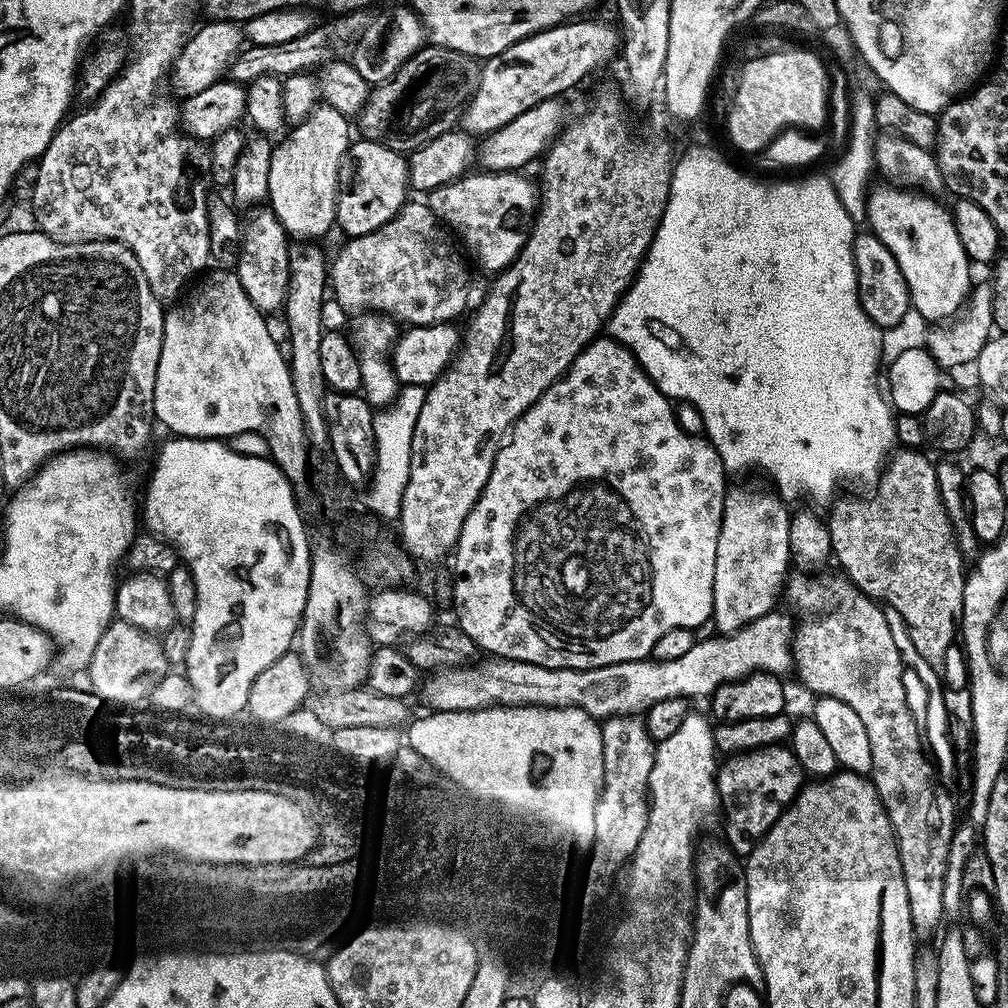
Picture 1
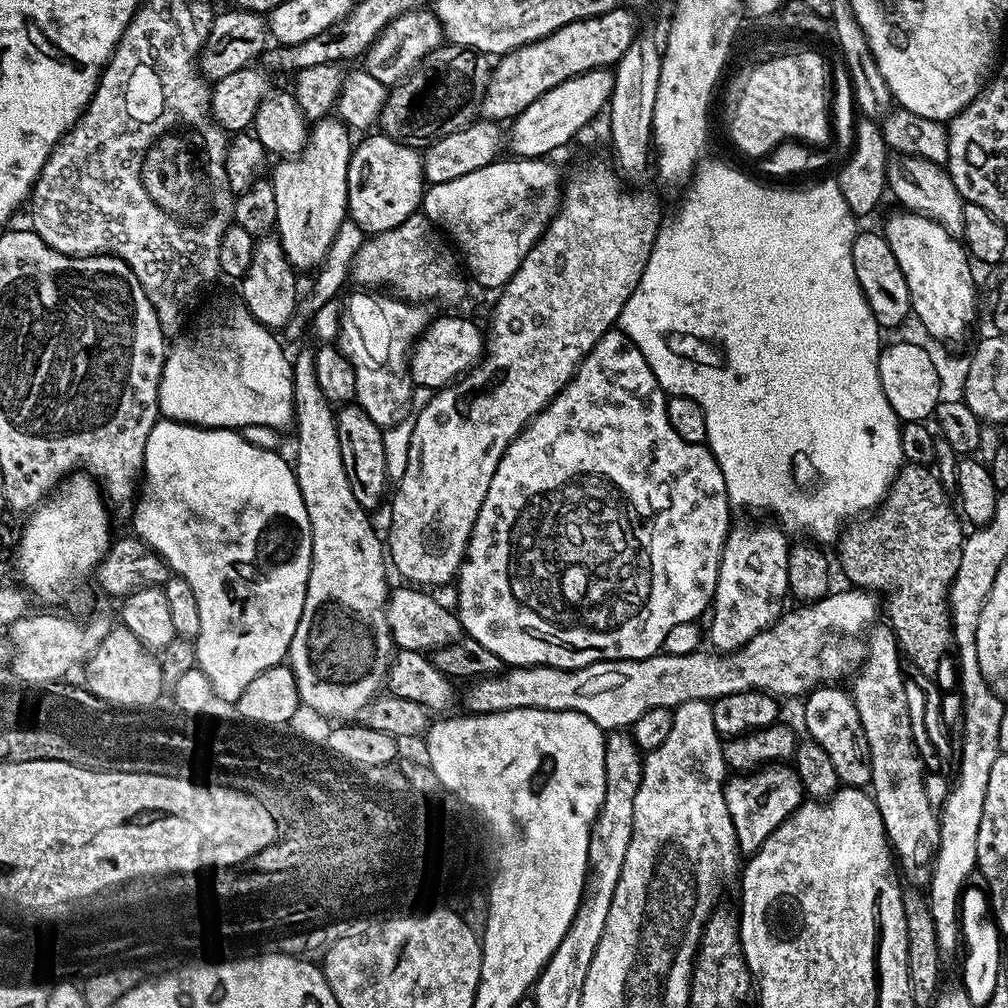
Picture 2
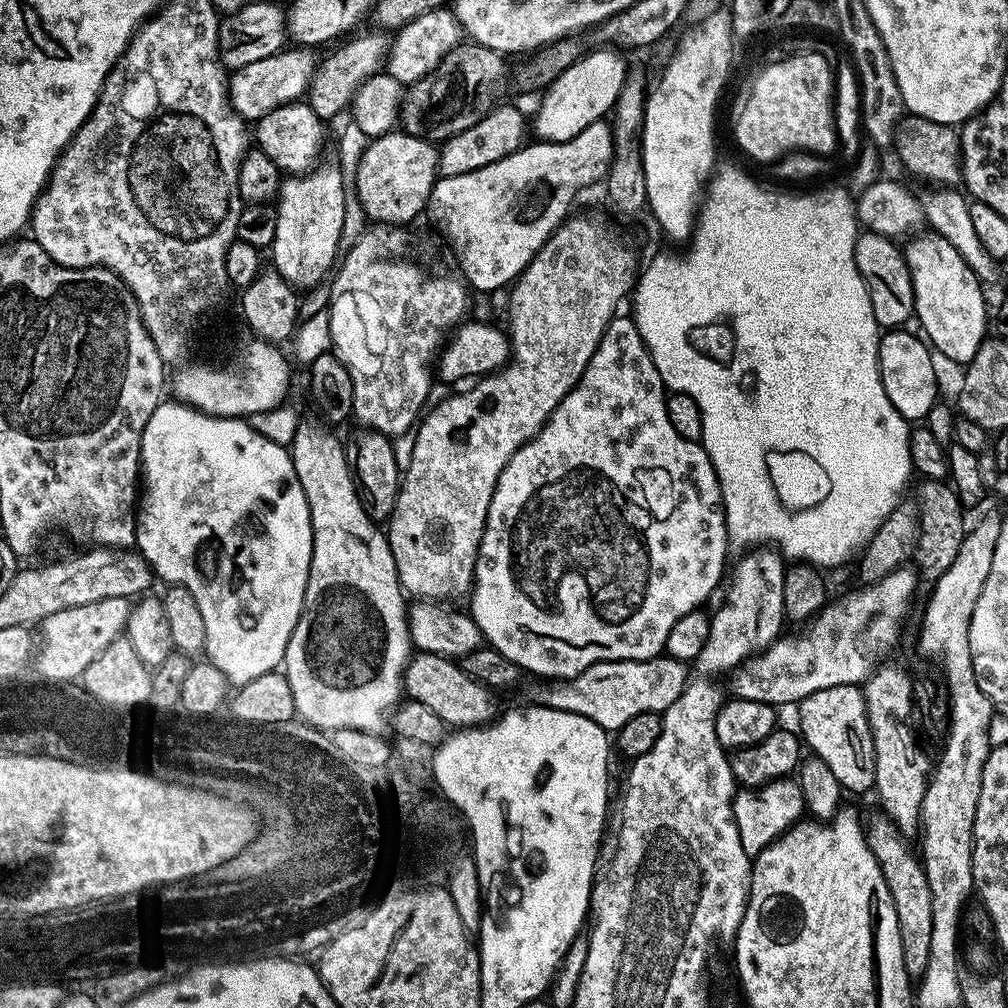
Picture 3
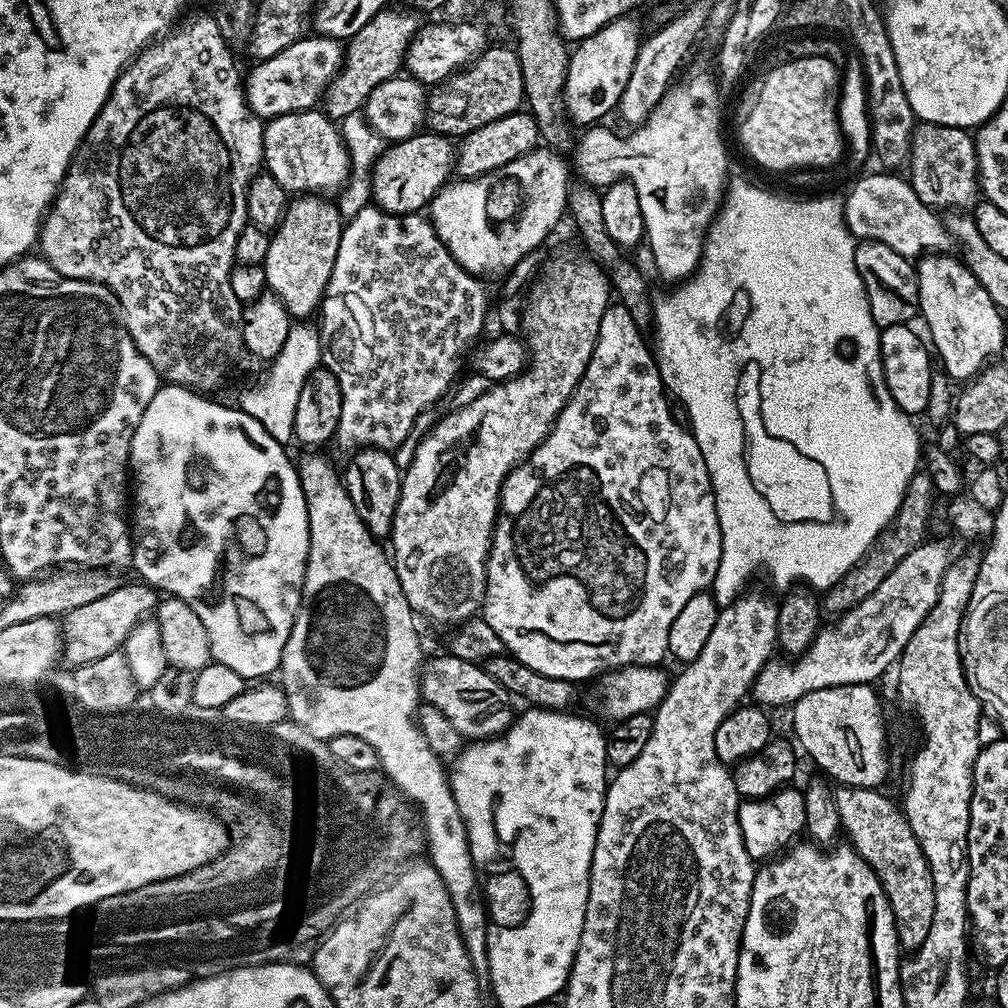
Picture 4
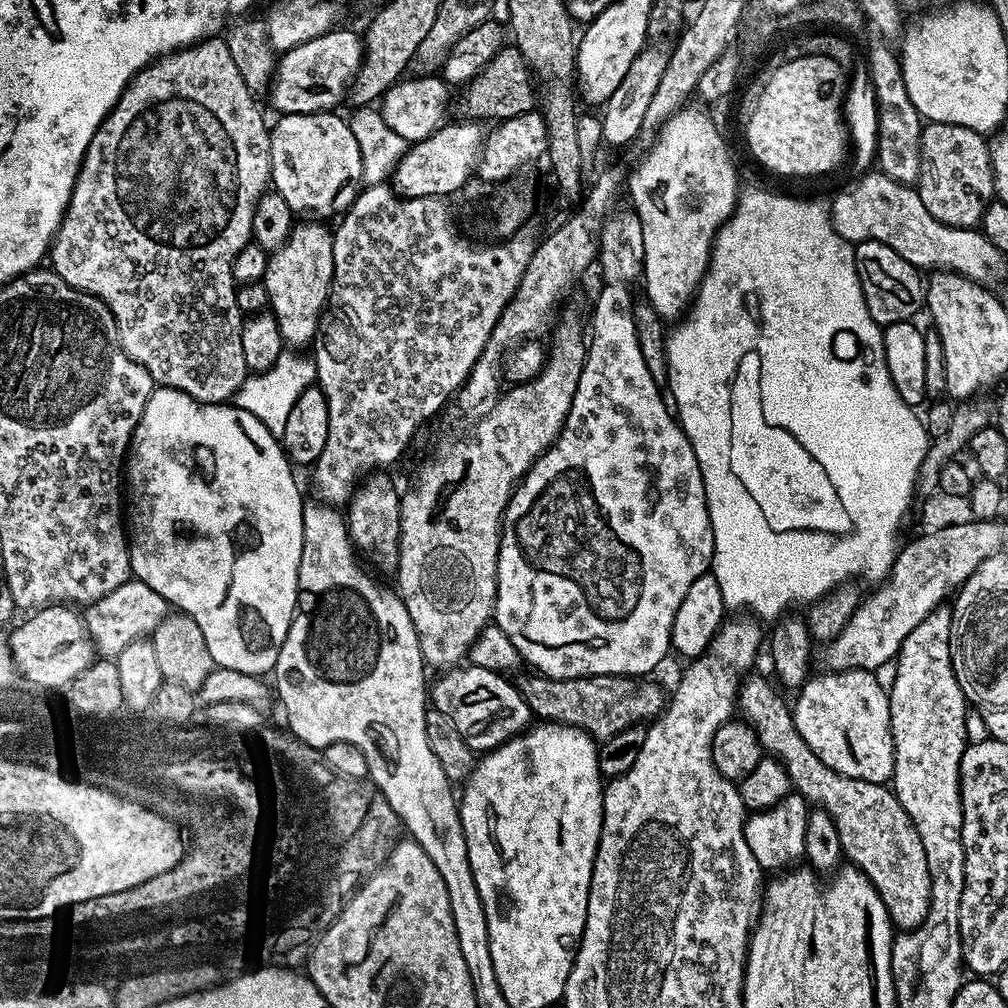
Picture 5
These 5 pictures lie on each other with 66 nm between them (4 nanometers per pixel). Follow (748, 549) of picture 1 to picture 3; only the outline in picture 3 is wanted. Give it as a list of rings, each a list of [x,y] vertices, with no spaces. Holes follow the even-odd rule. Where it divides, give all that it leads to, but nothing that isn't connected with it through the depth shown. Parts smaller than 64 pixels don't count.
[[[768,546],[745,551],[741,556],[744,557],[741,558],[740,565],[730,572],[732,585],[728,588],[728,601],[716,613],[711,613],[708,641],[694,661],[694,667],[704,676],[735,672],[741,664],[773,644],[781,635],[780,627],[785,627],[786,624],[782,598],[785,557]]]

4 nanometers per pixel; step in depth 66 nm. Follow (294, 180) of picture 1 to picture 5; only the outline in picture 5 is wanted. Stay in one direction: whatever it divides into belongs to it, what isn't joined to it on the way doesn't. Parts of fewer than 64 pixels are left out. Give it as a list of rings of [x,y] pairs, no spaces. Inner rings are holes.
[[[297,223],[283,247],[269,255],[262,283],[268,291],[270,312],[278,322],[284,343],[293,349],[303,349],[300,348],[303,344],[311,345],[322,327],[322,317],[332,291],[333,235],[333,229],[324,224]]]

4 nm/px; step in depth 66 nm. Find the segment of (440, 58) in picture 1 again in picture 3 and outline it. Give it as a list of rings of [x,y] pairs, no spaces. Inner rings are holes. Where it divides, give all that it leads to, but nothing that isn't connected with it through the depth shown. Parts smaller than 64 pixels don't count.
[[[468,42],[453,49],[433,72],[420,81],[407,85],[404,101],[400,103],[399,127],[409,136],[433,142],[443,142],[454,134],[462,134],[462,130],[470,130],[470,126],[474,126],[474,122],[478,122],[487,112],[497,107],[501,99],[500,91],[508,80],[508,68],[504,65],[504,60],[505,57],[501,53],[481,44]]]

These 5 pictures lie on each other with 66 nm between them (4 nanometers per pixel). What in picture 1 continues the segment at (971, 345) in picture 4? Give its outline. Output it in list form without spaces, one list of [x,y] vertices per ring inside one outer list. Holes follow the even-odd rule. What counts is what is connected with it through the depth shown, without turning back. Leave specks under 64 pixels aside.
[[[888,182],[881,184],[881,188],[873,187],[867,193],[867,227],[894,254],[894,262],[898,262],[908,287],[911,307],[928,322],[951,321],[955,312],[965,307],[973,289],[969,258],[962,250],[962,242],[958,242],[951,211],[931,195],[917,194]]]

